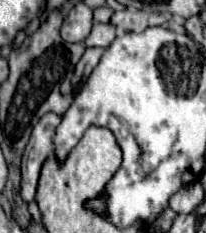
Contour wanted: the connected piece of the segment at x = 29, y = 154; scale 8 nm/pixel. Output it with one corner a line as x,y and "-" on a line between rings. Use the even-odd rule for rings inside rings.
49,112
33,128
31,140
23,152
23,162
21,162
21,198
25,202
31,202
37,194
39,172
43,162
53,152
53,134
59,124
61,124
61,116

